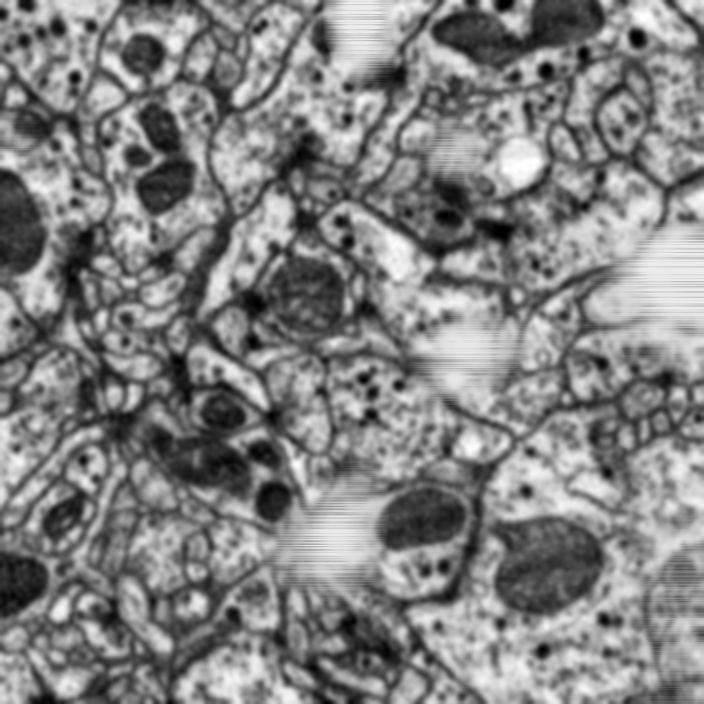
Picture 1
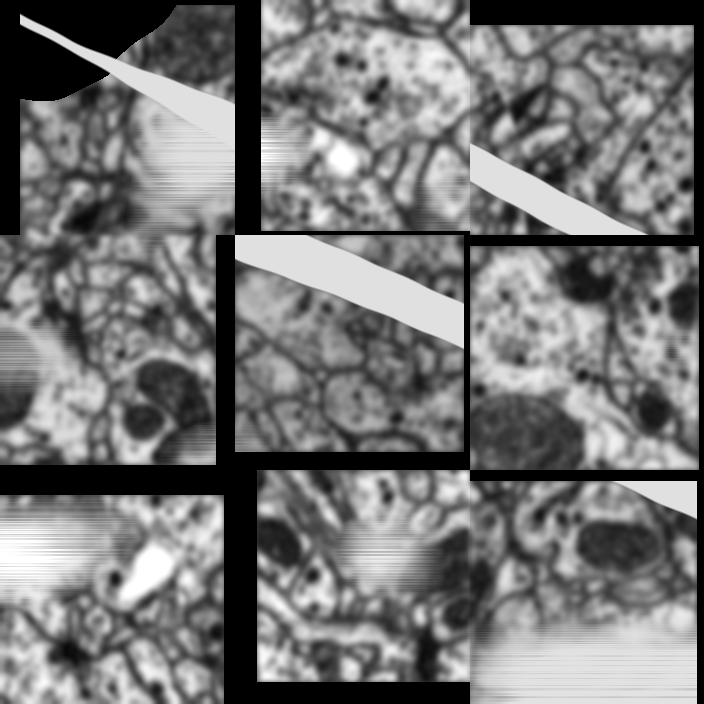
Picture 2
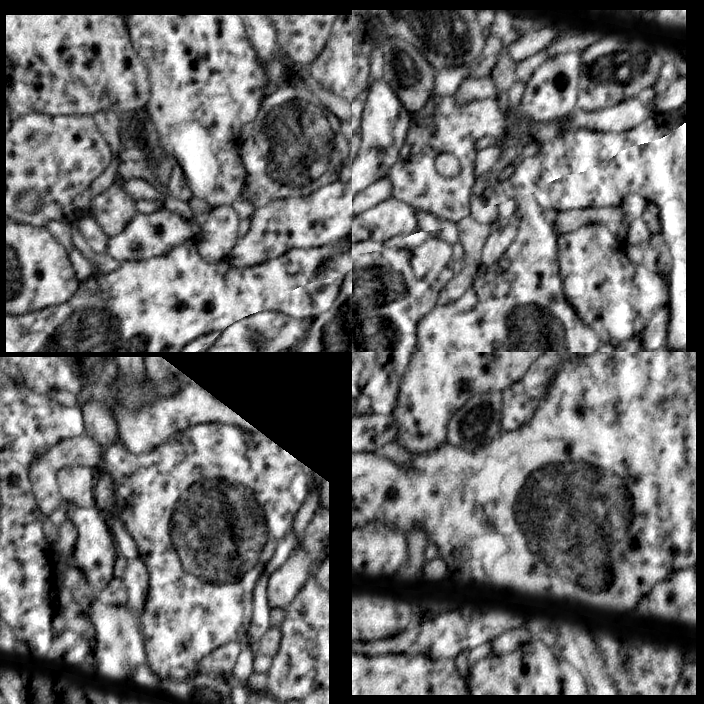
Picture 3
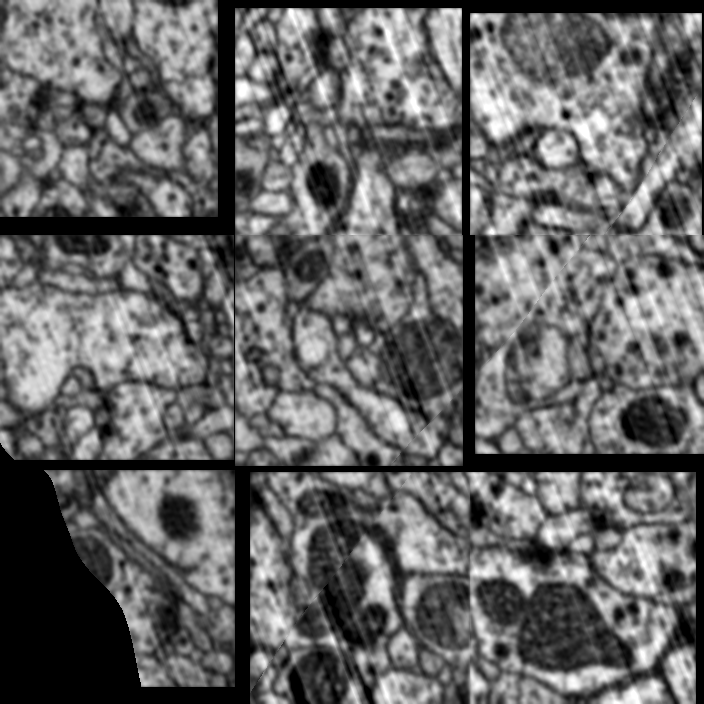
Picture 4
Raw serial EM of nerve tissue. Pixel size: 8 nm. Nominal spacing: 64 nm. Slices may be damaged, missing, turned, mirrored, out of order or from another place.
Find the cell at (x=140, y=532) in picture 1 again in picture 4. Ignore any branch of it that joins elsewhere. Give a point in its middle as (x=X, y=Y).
(x=161, y=145)

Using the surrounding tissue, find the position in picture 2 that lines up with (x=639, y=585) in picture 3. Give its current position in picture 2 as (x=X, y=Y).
(x=654, y=511)

